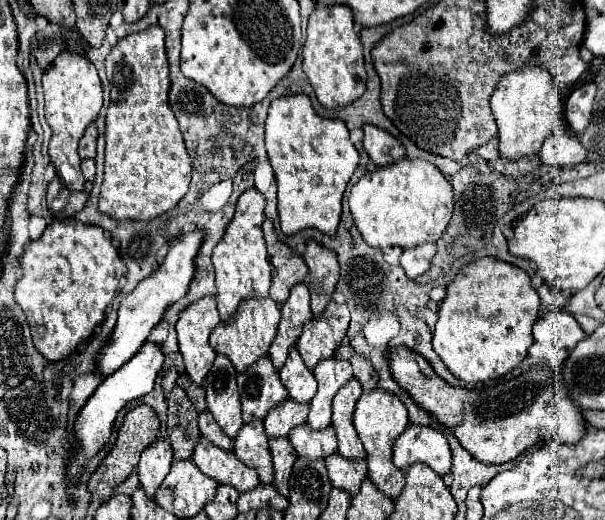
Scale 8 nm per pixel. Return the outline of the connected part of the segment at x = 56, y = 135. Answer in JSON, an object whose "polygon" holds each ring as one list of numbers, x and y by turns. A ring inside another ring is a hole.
{"polygon":[[62,52,50,64,50,68,42,76,44,84,44,98,46,98,46,122,52,128,52,138,48,144,48,154,60,180,74,190,82,190,84,178,80,172,80,156,78,156,78,142,86,130,86,126,96,120,98,112,102,110,102,82,98,78,96,66,72,52]]}

